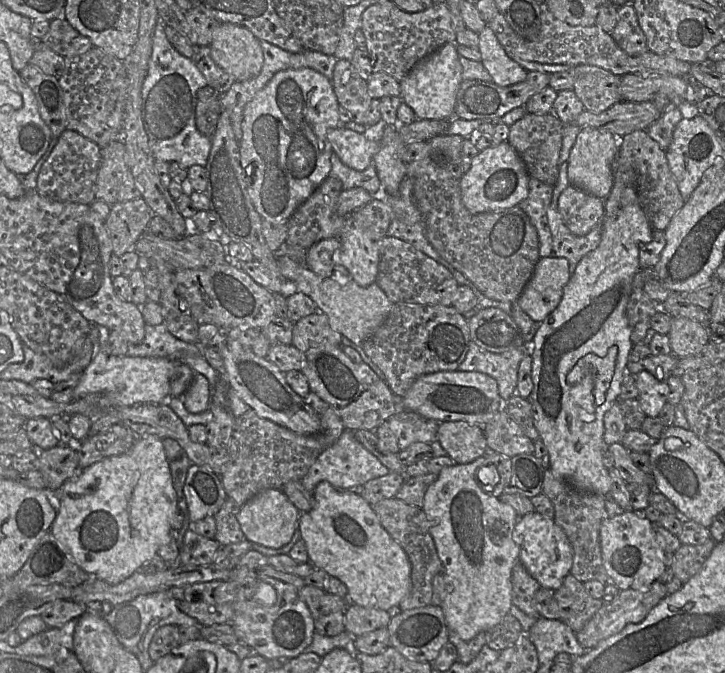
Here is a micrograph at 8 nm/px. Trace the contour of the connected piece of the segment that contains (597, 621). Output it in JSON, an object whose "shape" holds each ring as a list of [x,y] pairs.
{"shape":[[[655,581],[649,588],[642,591],[633,589],[620,591],[614,600],[601,606],[584,628],[576,633],[576,638],[585,650],[590,650],[601,641],[621,632],[627,625],[643,621],[667,595],[666,585],[660,581]]]}

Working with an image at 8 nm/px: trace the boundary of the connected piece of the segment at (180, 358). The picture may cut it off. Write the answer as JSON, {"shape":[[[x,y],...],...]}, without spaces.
{"shape":[[[164,323],[157,326],[146,324],[145,337],[138,345],[129,344],[127,356],[164,357],[188,365],[195,372],[206,377],[211,395],[217,383],[224,382],[220,374],[205,359],[198,343],[188,343],[174,337]]]}

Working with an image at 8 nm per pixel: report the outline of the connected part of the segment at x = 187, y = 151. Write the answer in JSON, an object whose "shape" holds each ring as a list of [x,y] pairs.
{"shape":[[[161,19],[154,30],[152,54],[142,86],[142,123],[155,161],[176,162],[181,168],[207,163],[211,136],[203,135],[196,127],[197,93],[207,86],[206,79],[192,59],[181,55],[169,42],[166,25]]]}

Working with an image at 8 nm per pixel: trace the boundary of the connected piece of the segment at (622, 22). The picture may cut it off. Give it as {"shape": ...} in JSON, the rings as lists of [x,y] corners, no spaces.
{"shape":[[[632,4],[618,7],[617,23],[610,35],[620,48],[631,56],[641,55],[649,51],[645,34],[639,25]]]}

